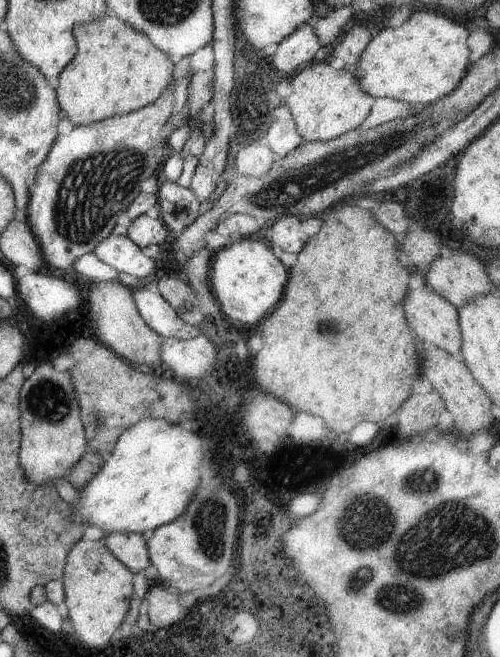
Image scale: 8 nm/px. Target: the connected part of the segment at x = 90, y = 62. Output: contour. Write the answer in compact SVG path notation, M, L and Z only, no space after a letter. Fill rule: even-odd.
M111 13L86 23L74 24L73 36L77 43L76 56L59 75L60 84L55 94L62 117L67 117L74 127L129 114L153 104L174 81L176 61L161 52L144 32L130 27Z

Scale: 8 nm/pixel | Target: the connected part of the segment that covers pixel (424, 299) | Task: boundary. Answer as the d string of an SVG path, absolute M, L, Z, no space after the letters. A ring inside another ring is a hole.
M416 271L410 279L408 294L404 300L404 314L406 314L408 326L416 332L418 340L424 340L428 345L441 348L459 357L462 348L462 330L458 320L460 318L458 308L427 285L424 273Z

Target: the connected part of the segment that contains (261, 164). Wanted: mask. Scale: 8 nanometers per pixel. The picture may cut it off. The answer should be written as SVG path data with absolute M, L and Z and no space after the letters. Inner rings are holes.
M248 144L238 152L235 168L239 175L264 177L278 158L266 145Z

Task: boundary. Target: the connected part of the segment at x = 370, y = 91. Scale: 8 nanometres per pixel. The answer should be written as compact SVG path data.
M414 12L402 26L385 27L364 48L354 66L362 91L375 100L395 99L409 104L432 105L452 94L466 76L468 64L478 50L468 45L467 28L445 15Z

